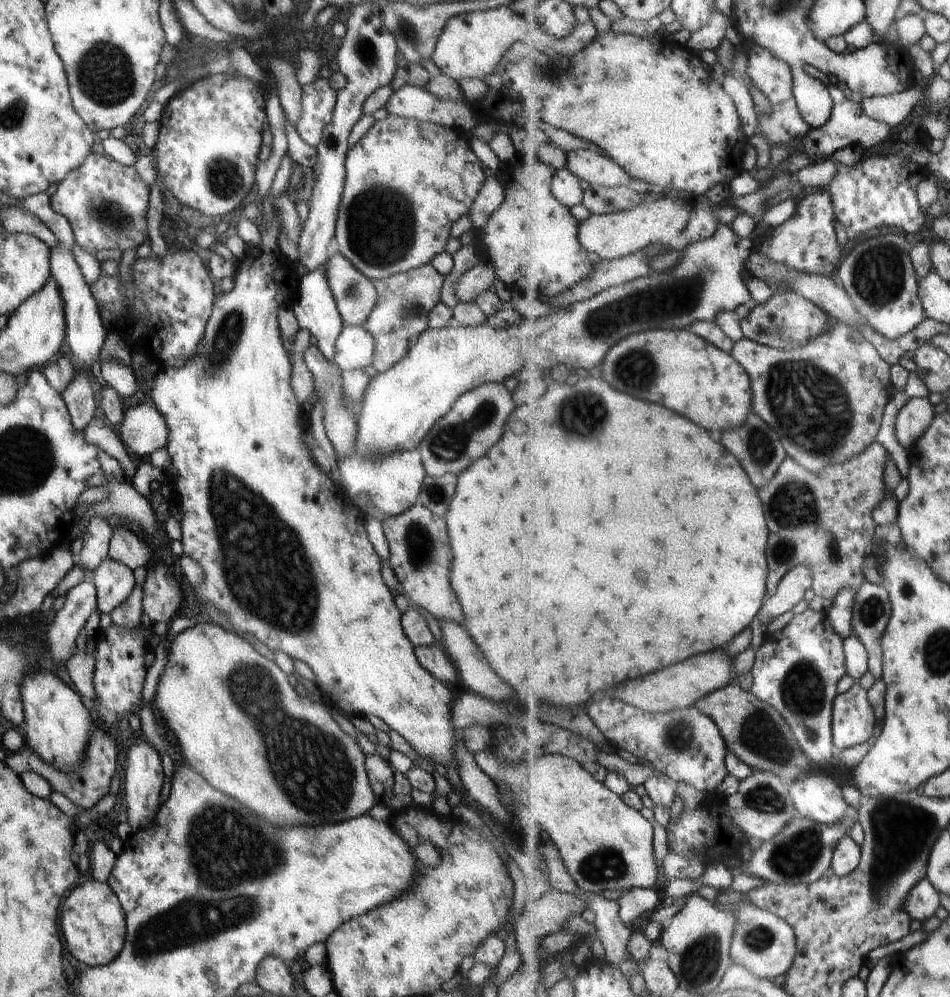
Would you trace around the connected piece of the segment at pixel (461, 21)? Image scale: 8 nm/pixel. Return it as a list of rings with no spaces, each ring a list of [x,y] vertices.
[[[500,4],[496,8],[466,12],[449,18],[438,37],[430,59],[442,73],[454,80],[468,77],[482,79],[494,72],[494,68],[504,58],[506,50],[516,41],[547,44],[542,37],[538,18],[532,23],[530,19],[524,18],[523,14],[512,12],[510,4]]]

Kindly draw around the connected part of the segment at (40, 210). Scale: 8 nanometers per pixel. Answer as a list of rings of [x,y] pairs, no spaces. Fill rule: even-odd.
[[[46,192],[38,193],[24,200],[20,200],[15,205],[17,208],[33,213],[44,222],[58,240],[58,246],[50,250],[50,274],[56,280],[56,286],[60,290],[60,296],[64,300],[64,316],[66,316],[66,334],[65,348],[73,356],[73,362],[77,370],[88,371],[91,373],[91,367],[94,362],[100,359],[100,350],[106,340],[108,329],[102,323],[99,313],[99,307],[90,292],[90,288],[80,273],[80,268],[76,263],[73,254],[73,247],[76,245],[73,230],[68,224],[68,220],[52,210],[50,206],[50,197]]]

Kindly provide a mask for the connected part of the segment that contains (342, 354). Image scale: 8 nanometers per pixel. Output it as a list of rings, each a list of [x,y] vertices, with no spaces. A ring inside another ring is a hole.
[[[363,325],[343,326],[335,342],[334,360],[342,371],[355,371],[372,366],[374,358],[374,336],[370,336]]]

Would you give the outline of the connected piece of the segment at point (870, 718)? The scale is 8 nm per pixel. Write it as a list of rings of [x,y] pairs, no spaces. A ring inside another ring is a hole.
[[[859,682],[838,695],[833,724],[837,751],[860,747],[876,737],[876,715],[868,690]]]

